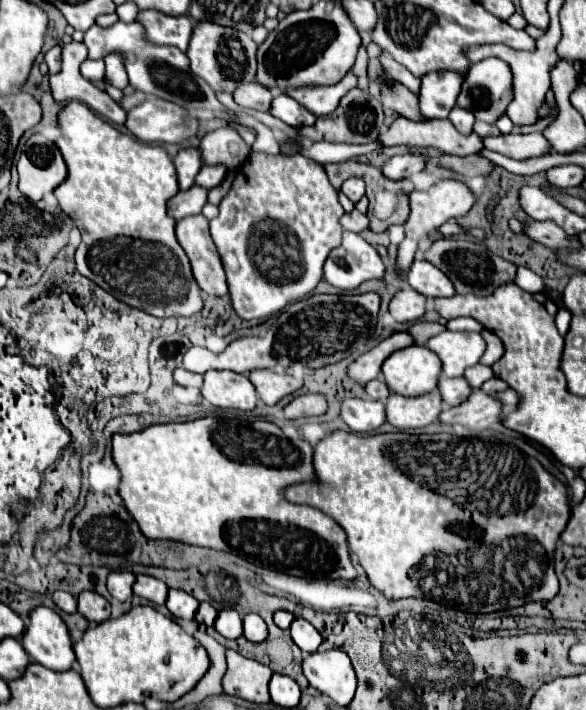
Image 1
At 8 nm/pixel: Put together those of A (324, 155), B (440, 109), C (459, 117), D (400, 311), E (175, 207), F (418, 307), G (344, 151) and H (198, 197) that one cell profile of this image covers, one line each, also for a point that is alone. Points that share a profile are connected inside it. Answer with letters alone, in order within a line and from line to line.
A G
B
C
D F
E H

